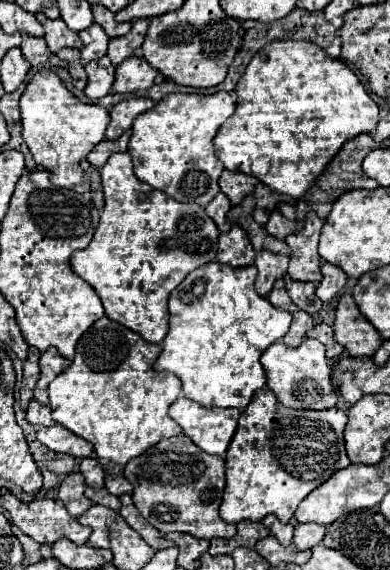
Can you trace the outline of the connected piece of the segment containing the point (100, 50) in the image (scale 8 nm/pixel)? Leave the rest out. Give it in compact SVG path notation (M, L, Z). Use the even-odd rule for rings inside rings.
M92 23L88 29L84 29L80 33L80 39L84 43L82 57L80 57L82 65L86 65L86 63L90 63L94 59L100 59L102 55L106 55L110 37L102 31L102 27L98 27L98 23Z

